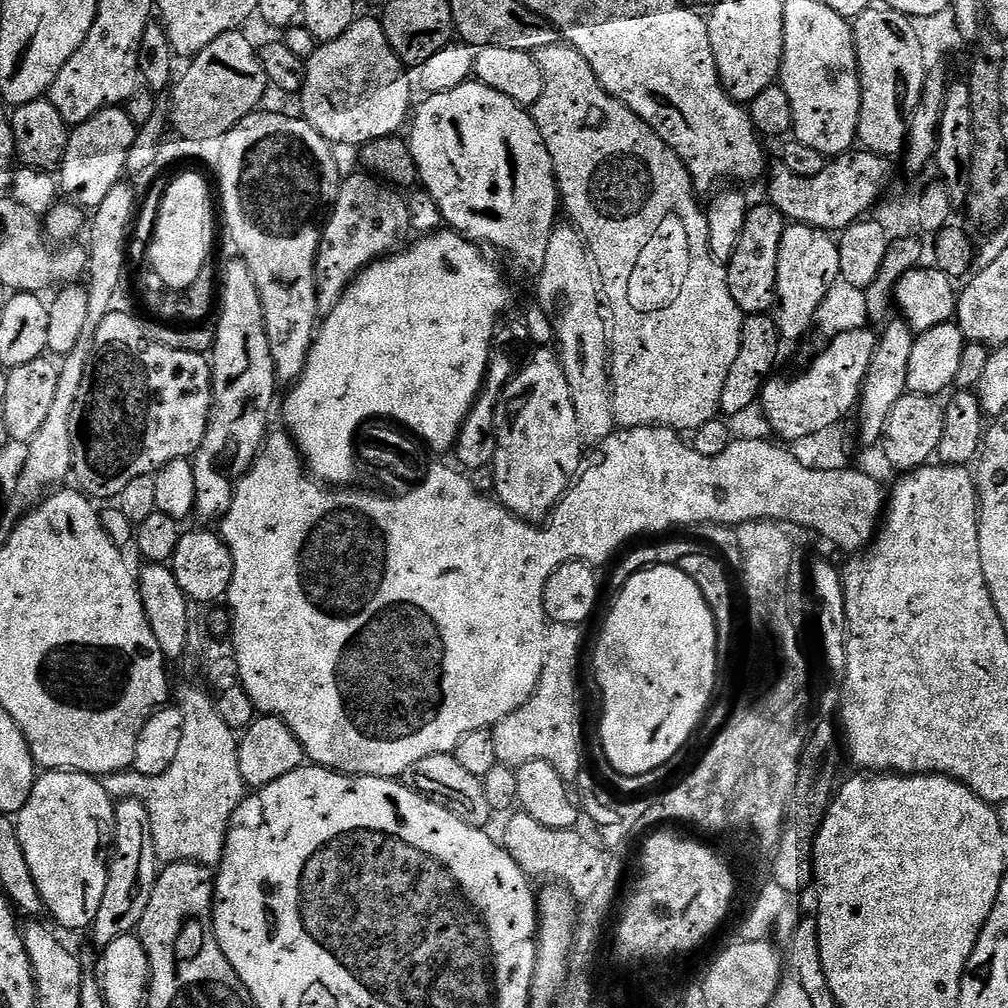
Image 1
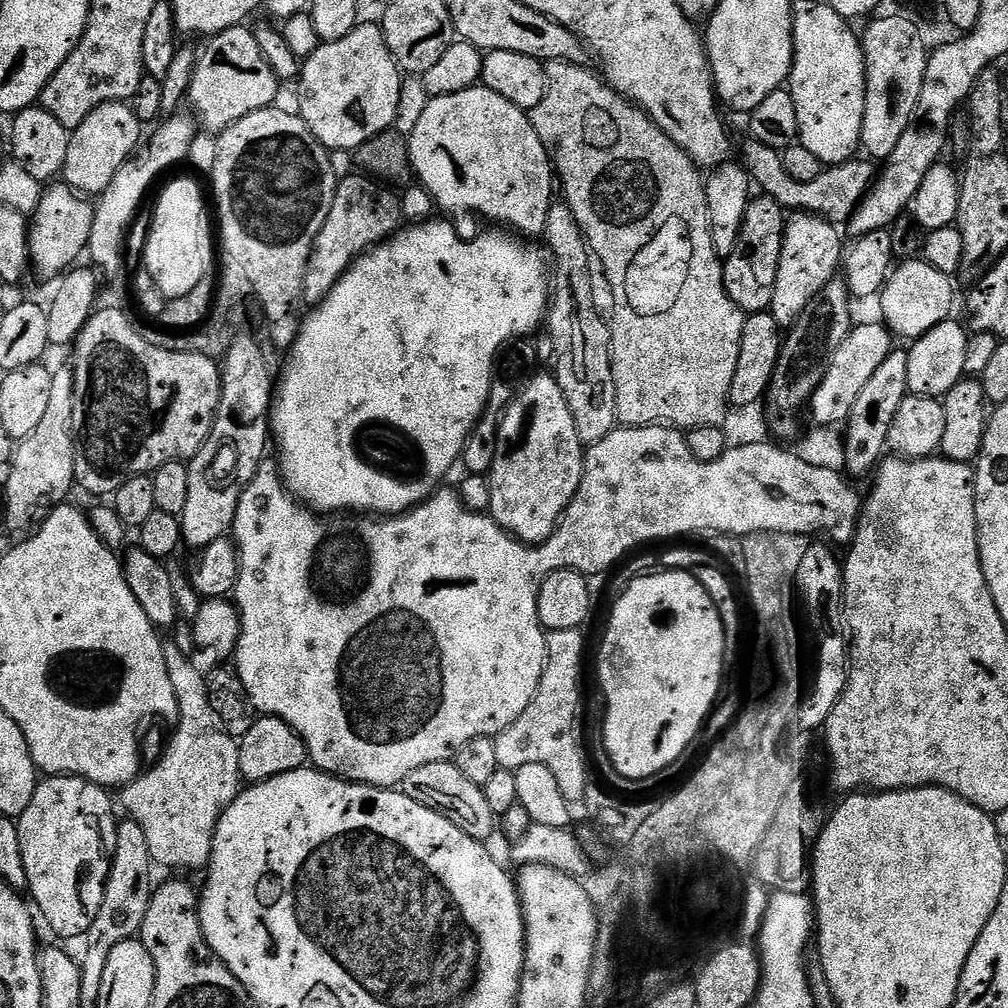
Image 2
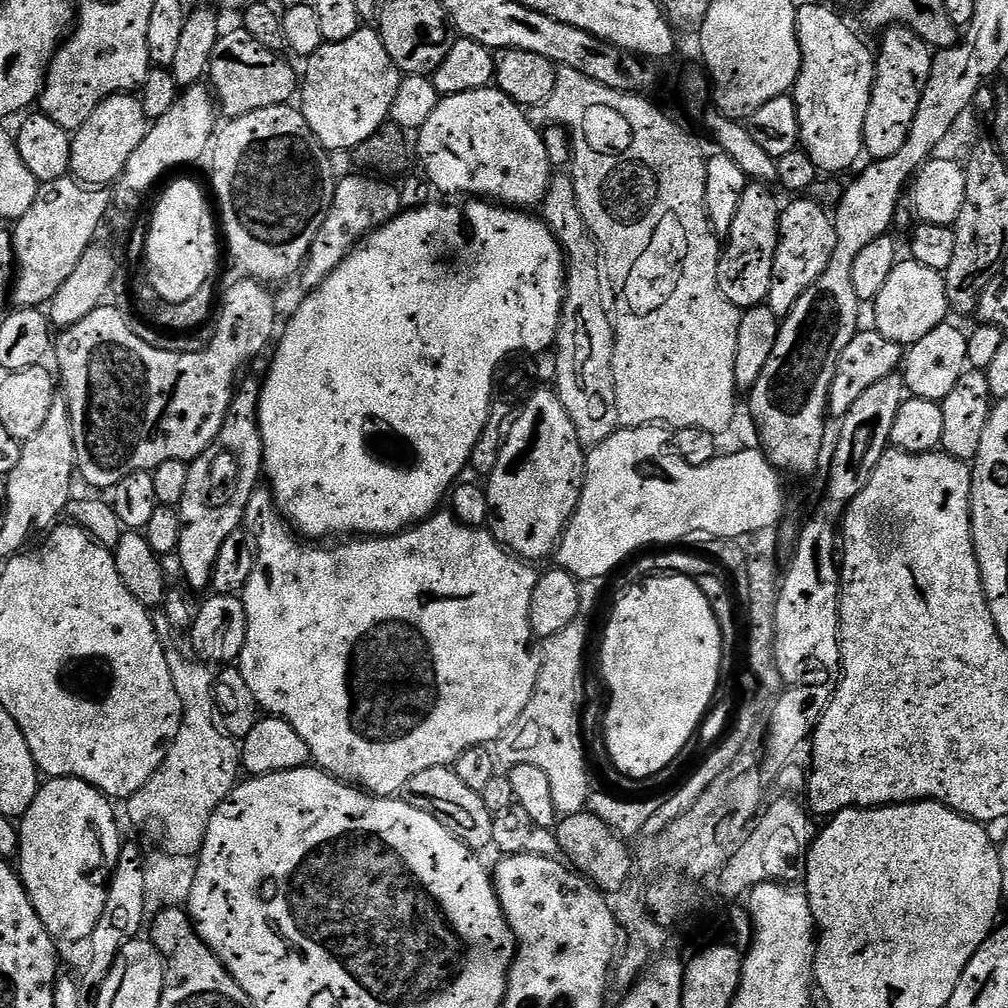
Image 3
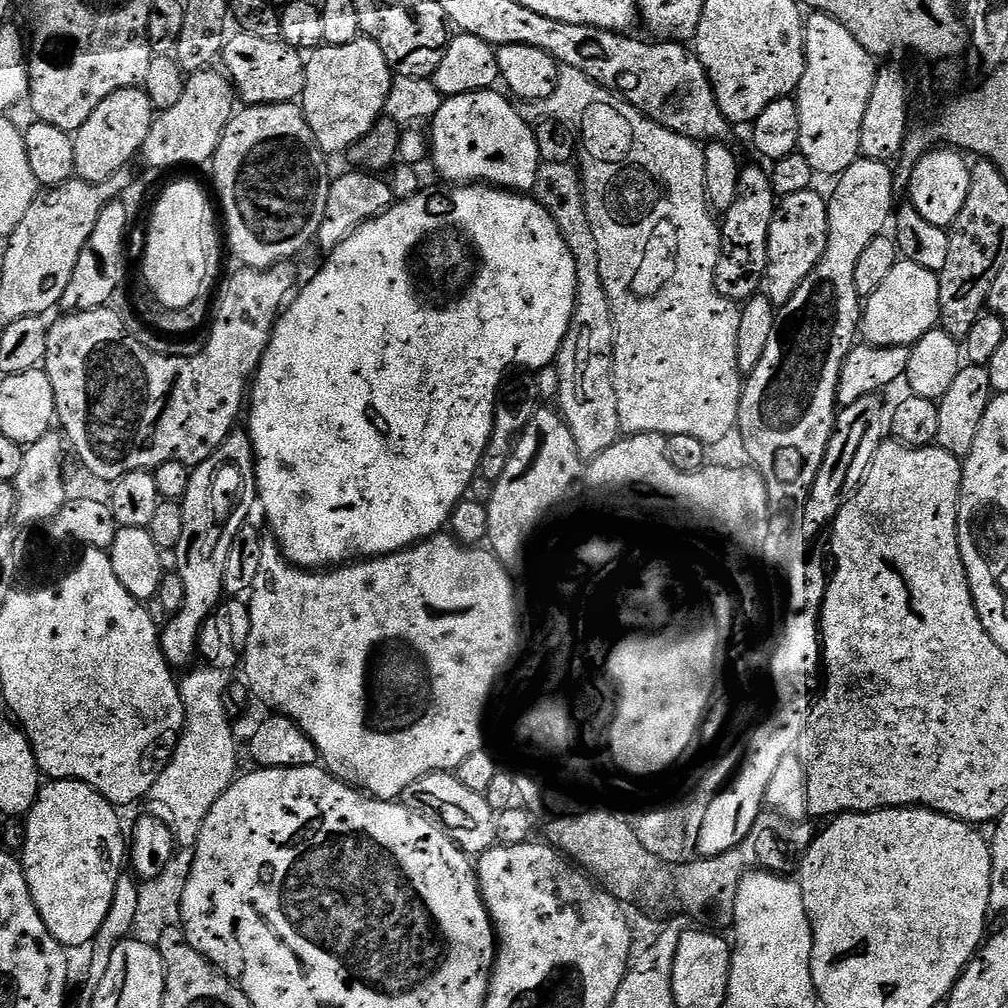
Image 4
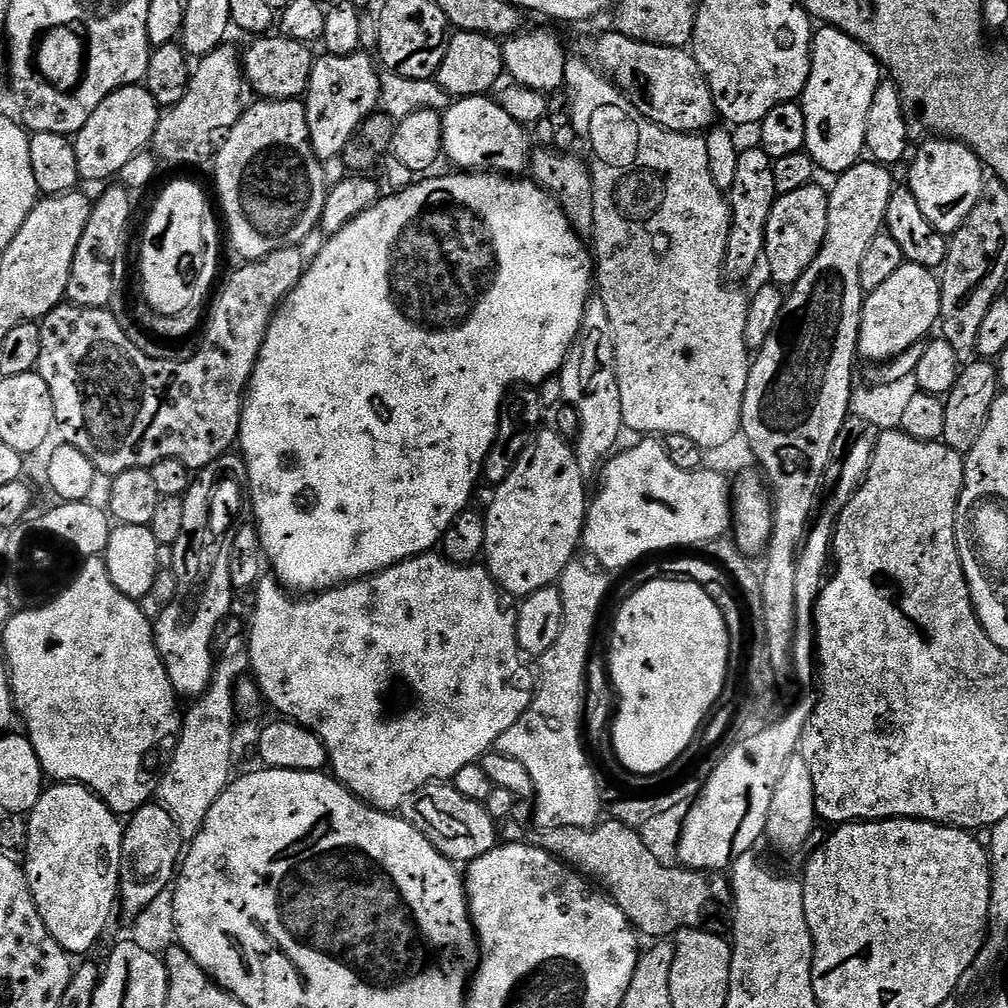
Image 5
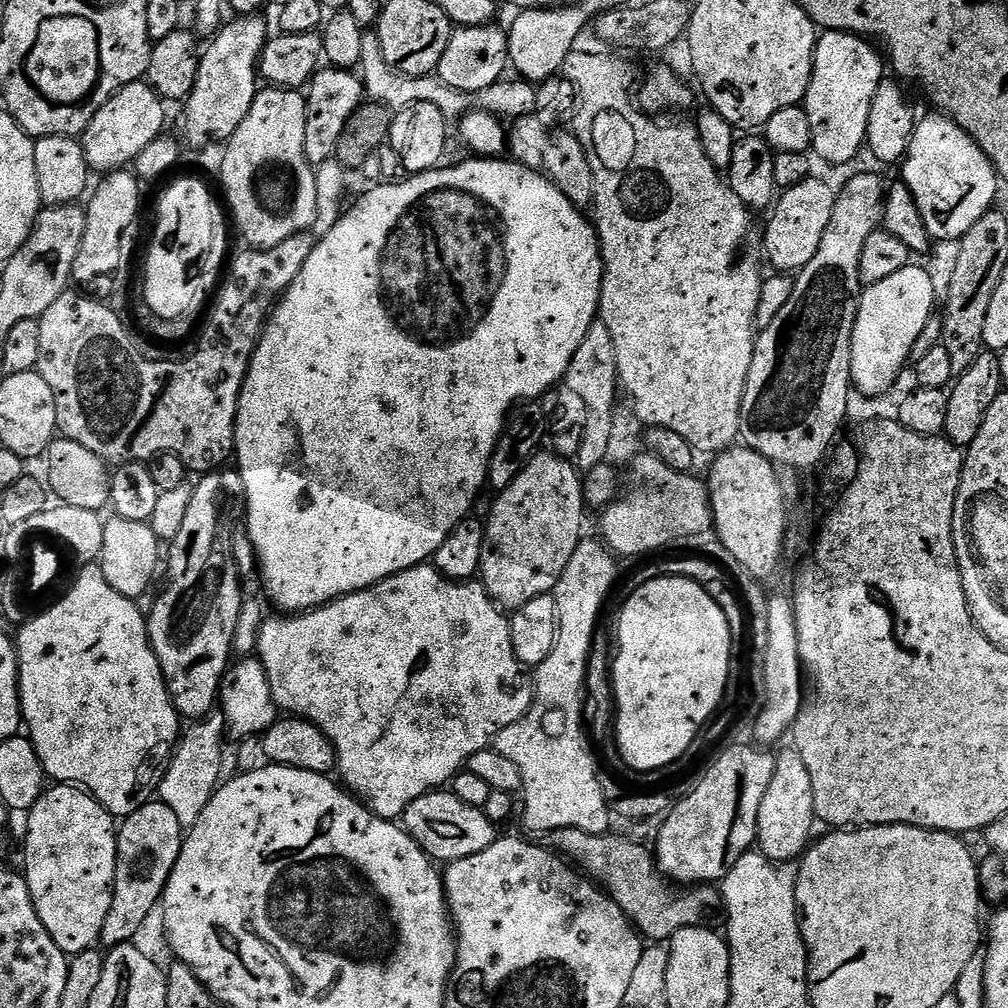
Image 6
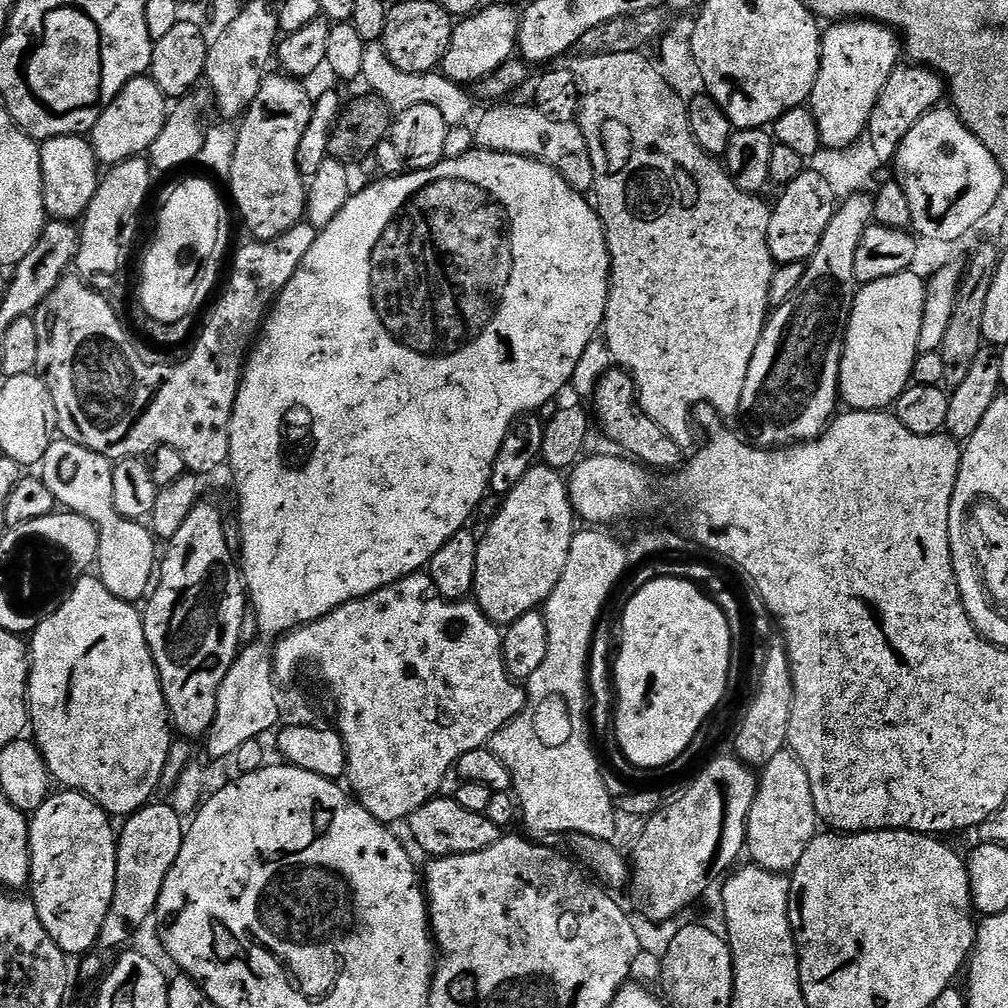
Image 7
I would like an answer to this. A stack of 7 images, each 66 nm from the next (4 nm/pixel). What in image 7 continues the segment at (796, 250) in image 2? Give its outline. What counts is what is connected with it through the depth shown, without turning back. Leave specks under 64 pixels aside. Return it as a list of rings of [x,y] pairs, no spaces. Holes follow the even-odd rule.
[[[805,170],[794,178],[794,182],[783,185],[780,201],[771,205],[772,217],[768,231],[768,245],[773,261],[781,264],[804,264],[811,260],[818,250],[818,242],[822,242],[822,234],[826,234],[826,226],[830,226],[830,218],[834,218],[838,207],[836,192],[832,184],[820,172]]]

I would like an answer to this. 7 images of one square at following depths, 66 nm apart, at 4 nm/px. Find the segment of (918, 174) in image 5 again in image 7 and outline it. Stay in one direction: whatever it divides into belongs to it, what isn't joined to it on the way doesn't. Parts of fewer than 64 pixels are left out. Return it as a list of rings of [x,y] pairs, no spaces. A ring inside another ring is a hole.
[[[937,106],[927,112],[902,138],[896,151],[894,167],[898,175],[898,183],[906,190],[906,199],[910,201],[912,228],[921,237],[928,240],[941,240],[948,244],[951,240],[960,240],[975,224],[980,224],[992,212],[992,207],[1000,200],[1000,191],[1006,184],[1006,178],[994,162],[994,154],[974,138],[974,134],[961,122],[951,107]]]

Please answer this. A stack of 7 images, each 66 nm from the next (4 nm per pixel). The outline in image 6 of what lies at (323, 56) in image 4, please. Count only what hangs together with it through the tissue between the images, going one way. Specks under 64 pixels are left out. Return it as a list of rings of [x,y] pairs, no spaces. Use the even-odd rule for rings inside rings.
[[[324,66],[312,77],[306,88],[306,158],[313,166],[335,157],[338,138],[342,138],[346,122],[360,109],[365,96],[361,77],[355,71]]]

